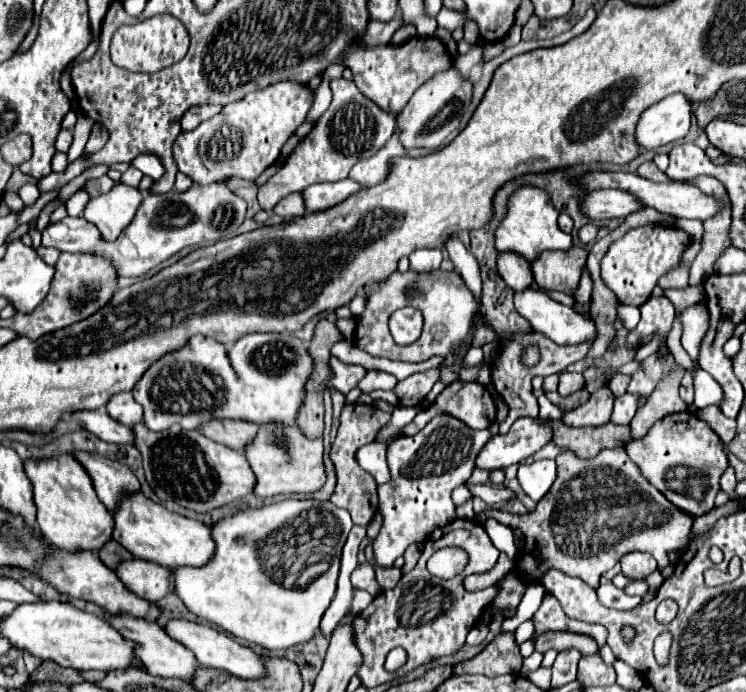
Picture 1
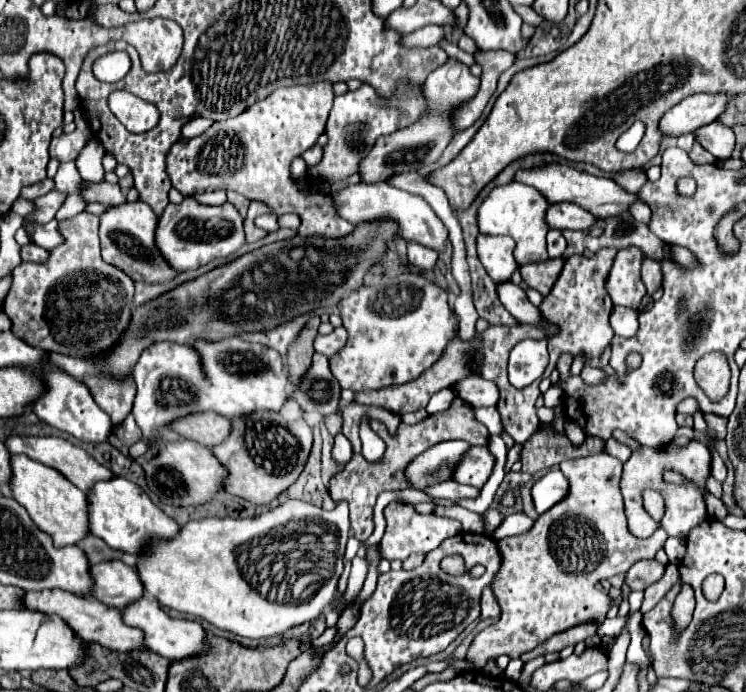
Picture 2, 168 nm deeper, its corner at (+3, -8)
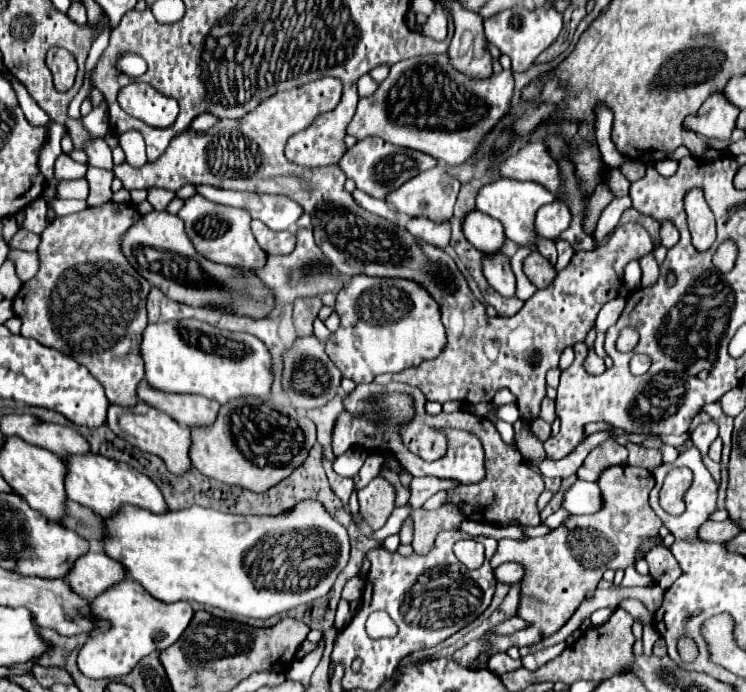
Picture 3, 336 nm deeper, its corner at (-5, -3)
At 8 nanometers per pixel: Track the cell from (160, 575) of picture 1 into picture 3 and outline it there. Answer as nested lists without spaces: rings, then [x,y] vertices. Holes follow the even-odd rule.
[[[89,551],[69,571],[67,581],[75,593],[93,601],[105,593],[105,589],[109,589],[113,583],[121,583],[125,577],[125,567],[119,561],[113,561],[107,553]]]

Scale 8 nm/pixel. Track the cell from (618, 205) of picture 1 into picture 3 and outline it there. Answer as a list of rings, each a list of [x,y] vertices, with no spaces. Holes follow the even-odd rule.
[[[561,201],[543,205],[535,217],[537,233],[541,233],[543,237],[549,237],[549,239],[557,239],[569,225],[571,225],[571,211]]]

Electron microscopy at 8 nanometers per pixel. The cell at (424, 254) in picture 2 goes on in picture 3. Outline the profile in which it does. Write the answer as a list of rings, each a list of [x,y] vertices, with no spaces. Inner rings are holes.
[[[415,217],[409,219],[407,231],[417,237],[419,241],[425,241],[429,245],[437,245],[439,249],[445,249],[451,239],[451,229],[449,223],[433,223],[425,217]]]

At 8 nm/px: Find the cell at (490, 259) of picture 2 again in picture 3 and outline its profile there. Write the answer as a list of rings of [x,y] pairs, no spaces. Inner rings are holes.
[[[471,211],[463,221],[463,233],[467,241],[481,253],[497,253],[505,243],[505,231],[501,223],[481,211]]]

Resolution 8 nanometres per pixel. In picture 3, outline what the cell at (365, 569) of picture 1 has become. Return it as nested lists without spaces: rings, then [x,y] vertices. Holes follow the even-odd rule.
[[[359,577],[349,579],[345,583],[345,587],[343,587],[343,599],[353,601],[353,599],[359,599],[361,595],[363,595],[363,583],[361,583],[361,579]]]

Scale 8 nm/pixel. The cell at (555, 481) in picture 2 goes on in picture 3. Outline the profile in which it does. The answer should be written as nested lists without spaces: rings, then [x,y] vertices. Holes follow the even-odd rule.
[[[577,479],[565,491],[561,507],[569,513],[597,513],[601,509],[601,491],[595,483]]]

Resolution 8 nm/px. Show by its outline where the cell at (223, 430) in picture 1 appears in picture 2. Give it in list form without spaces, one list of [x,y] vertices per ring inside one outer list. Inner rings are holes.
[[[195,412],[181,416],[173,420],[169,428],[207,448],[221,444],[221,440],[229,436],[229,420],[217,412]]]

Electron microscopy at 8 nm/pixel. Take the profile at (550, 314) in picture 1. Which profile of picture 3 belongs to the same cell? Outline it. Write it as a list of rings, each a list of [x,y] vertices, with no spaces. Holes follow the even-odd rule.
[[[495,253],[491,259],[483,259],[483,273],[497,293],[501,293],[503,297],[515,297],[517,281],[509,267],[509,257]]]

